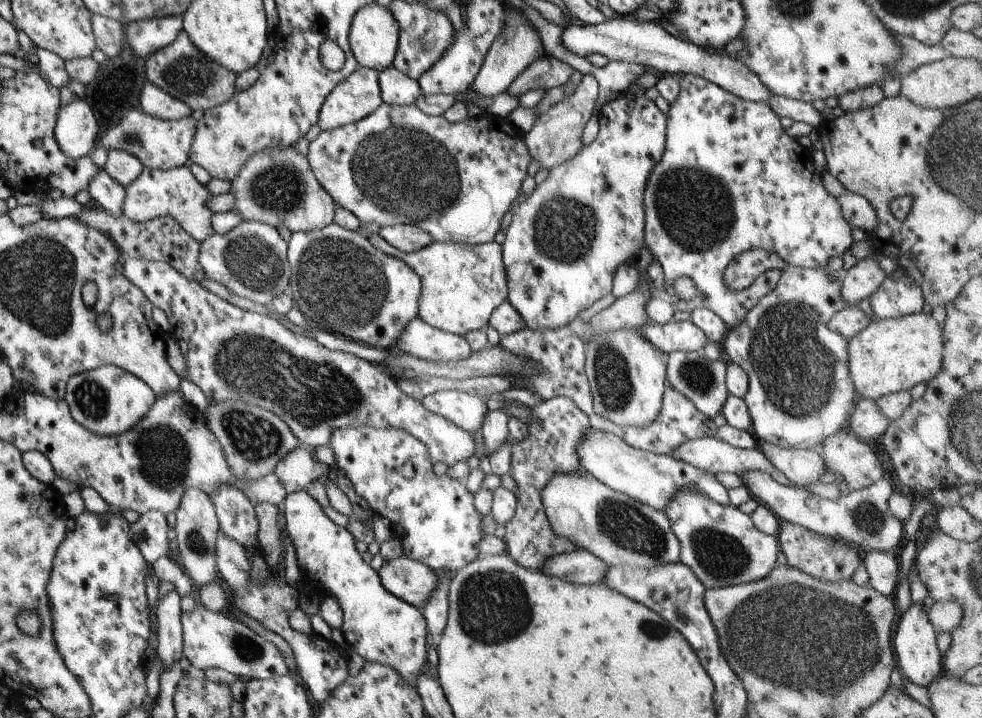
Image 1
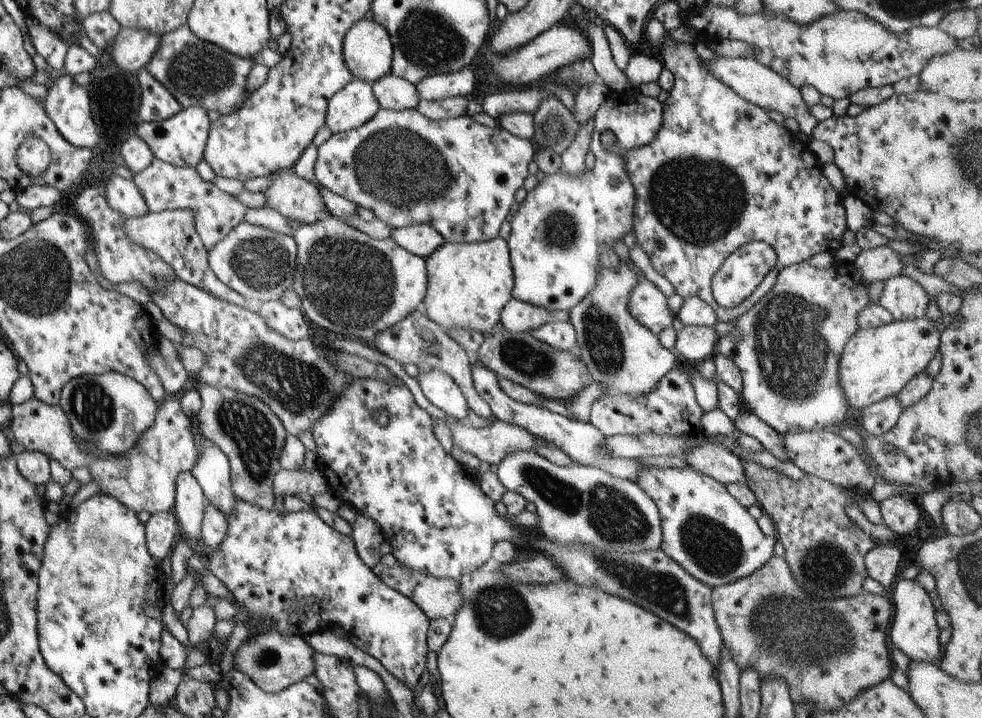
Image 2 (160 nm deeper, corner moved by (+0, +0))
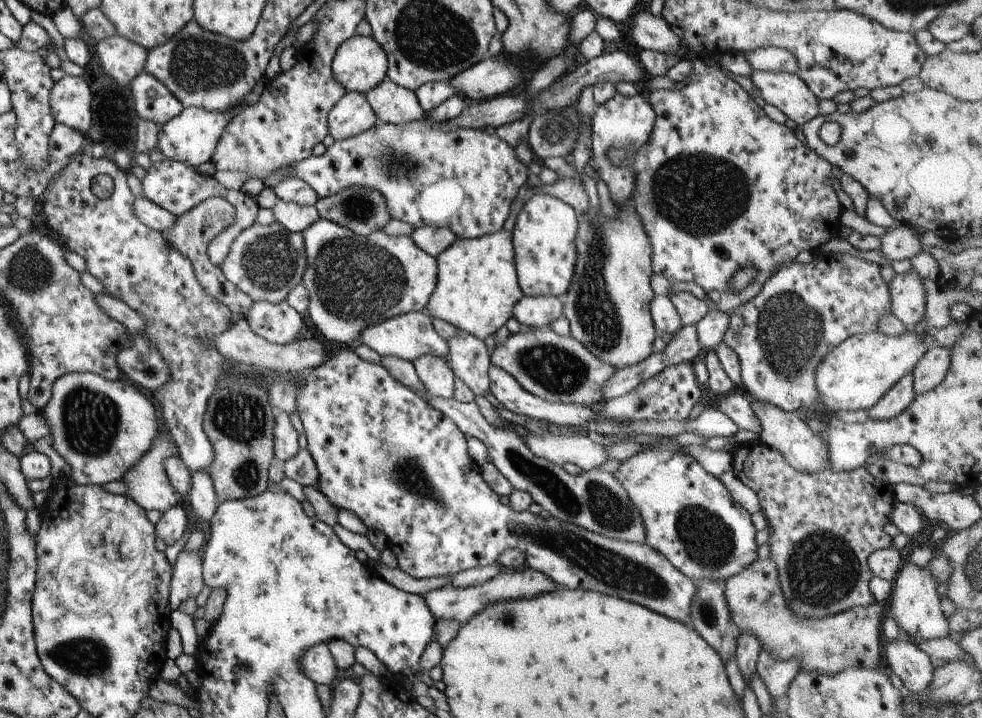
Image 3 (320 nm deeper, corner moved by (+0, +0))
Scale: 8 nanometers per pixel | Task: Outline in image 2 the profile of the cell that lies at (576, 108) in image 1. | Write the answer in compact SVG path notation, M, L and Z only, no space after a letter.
M591 83L583 85L574 95L573 110L571 110L574 121L577 127L586 124L586 121L591 120L594 112L599 108L599 105L604 101L609 89L603 83Z

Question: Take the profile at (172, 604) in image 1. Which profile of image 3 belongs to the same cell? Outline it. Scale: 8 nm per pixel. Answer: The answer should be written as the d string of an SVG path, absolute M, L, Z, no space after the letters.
M180 549L172 566L170 578L167 604L171 610L177 609L187 600L193 600L201 592L203 585L202 559L199 554L197 551Z

